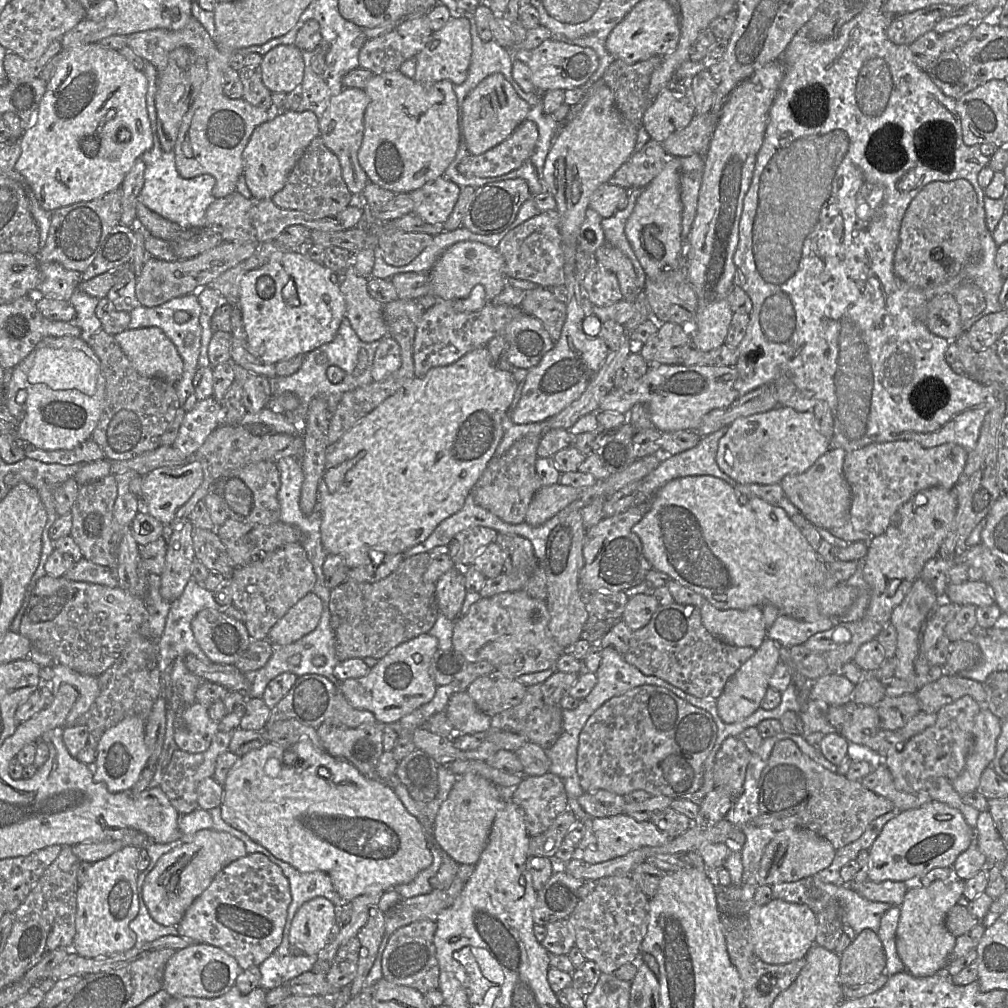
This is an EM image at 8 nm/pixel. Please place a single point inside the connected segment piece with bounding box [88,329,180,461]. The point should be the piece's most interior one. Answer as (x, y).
(137, 410)

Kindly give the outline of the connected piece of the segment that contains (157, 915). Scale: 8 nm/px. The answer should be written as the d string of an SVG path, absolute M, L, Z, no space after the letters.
M203 829L192 836L182 836L182 844L162 855L147 875L142 893L151 917L163 926L178 925L187 909L209 887L215 876L227 865L248 855L245 844L235 836L214 829Z

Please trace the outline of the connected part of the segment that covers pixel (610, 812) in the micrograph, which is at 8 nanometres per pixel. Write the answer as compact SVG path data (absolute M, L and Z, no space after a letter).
M606 790L584 792L578 802L592 818L606 818L624 813L626 800L622 795Z

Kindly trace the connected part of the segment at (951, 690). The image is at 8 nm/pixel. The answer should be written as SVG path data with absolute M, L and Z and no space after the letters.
M944 674L940 679L917 690L921 712L937 713L943 706L963 696L971 696L981 706L986 705L986 693L982 683L961 675Z

